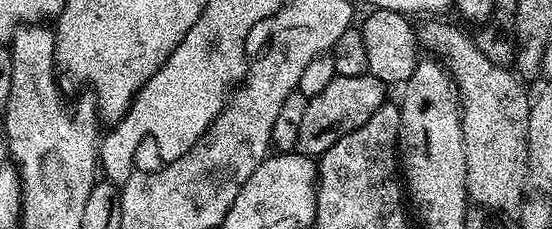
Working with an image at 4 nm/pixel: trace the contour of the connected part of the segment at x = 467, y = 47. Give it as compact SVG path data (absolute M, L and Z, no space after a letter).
M432 17L429 23L419 24L418 42L425 52L431 53L439 62L447 67L452 75L452 80L456 82L456 88L460 94L460 124L462 125L462 145L466 153L466 189L468 190L468 198L473 204L476 203L480 207L485 207L488 211L512 211L519 212L520 202L524 200L524 186L526 185L526 169L528 168L528 118L530 117L530 94L523 82L509 68L502 65L494 65L479 49L475 43L473 36L466 33L460 27L455 27L452 23L439 23L439 18Z

